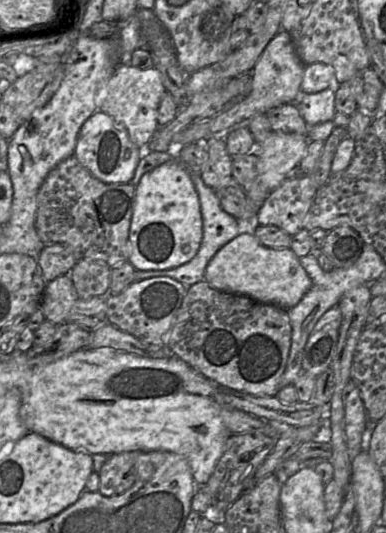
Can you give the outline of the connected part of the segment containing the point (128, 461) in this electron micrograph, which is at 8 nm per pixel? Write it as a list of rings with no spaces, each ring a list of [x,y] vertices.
[[[142,451],[121,452],[109,455],[98,473],[98,492],[106,497],[123,494],[137,478],[137,455]]]

